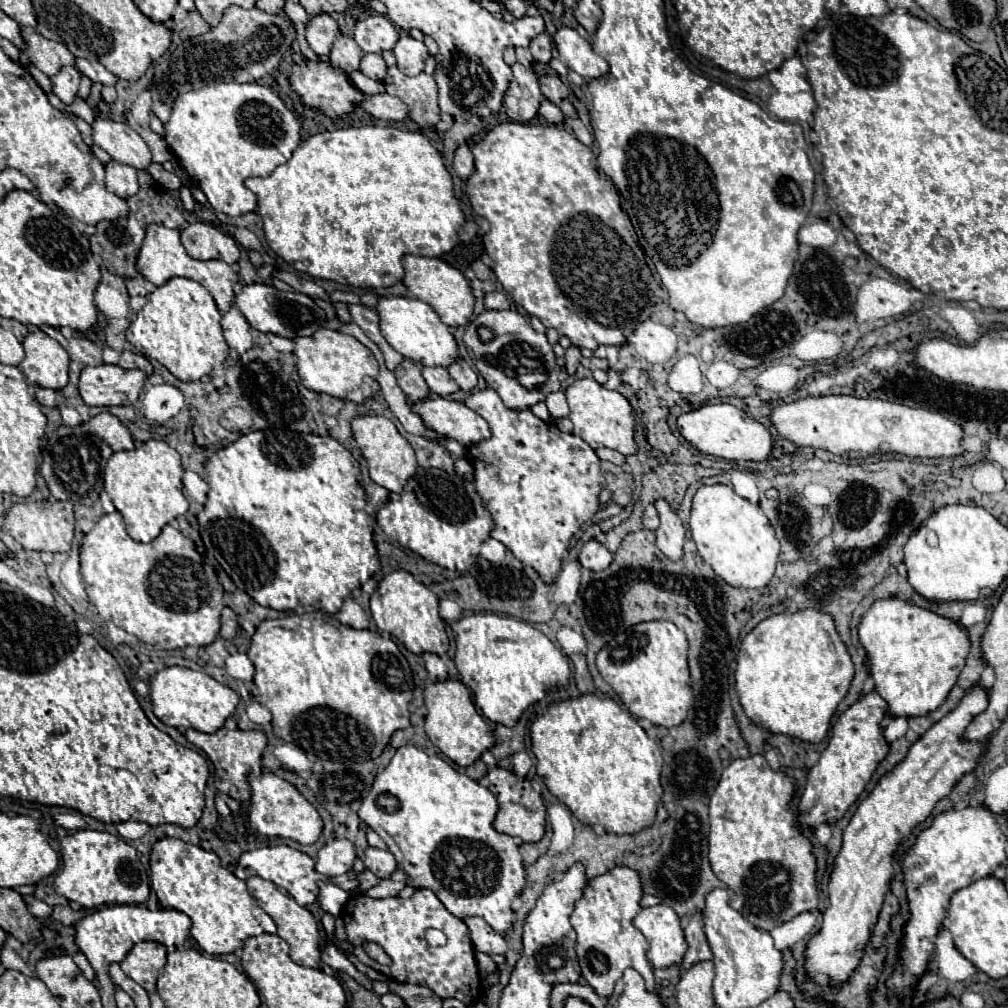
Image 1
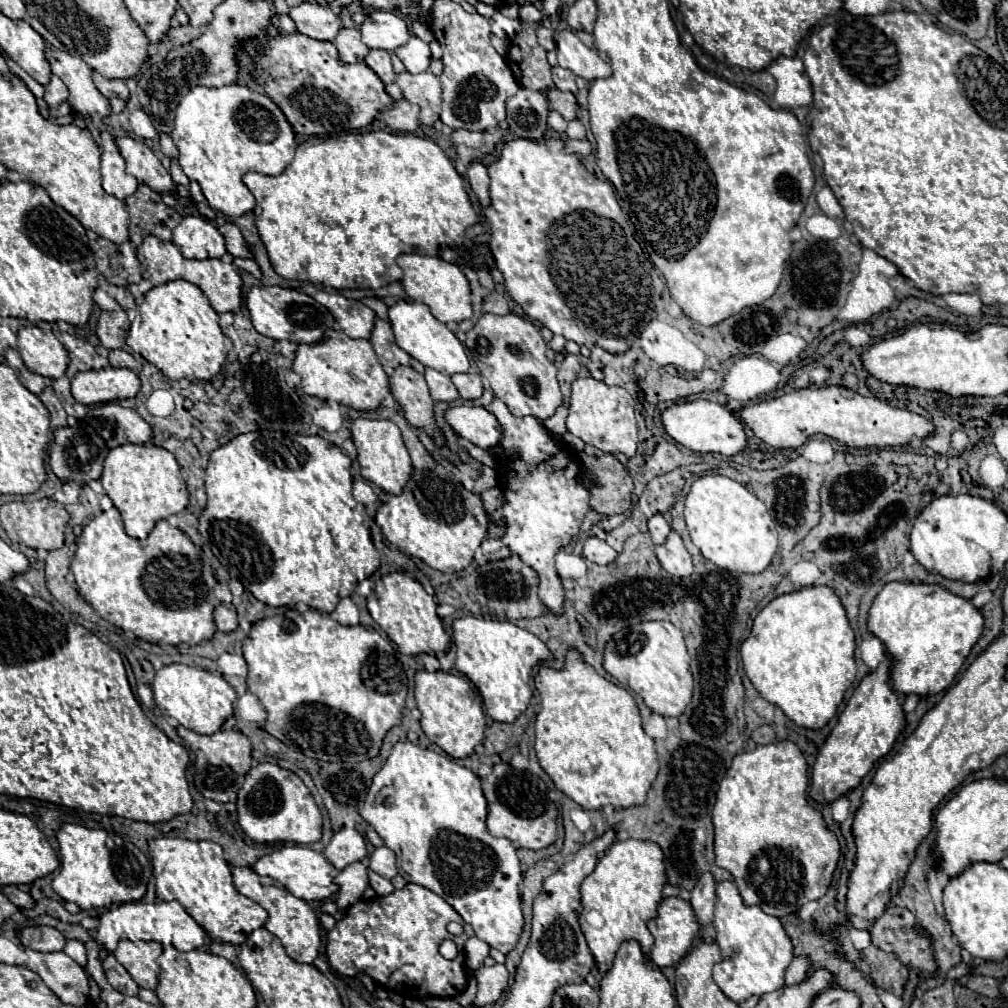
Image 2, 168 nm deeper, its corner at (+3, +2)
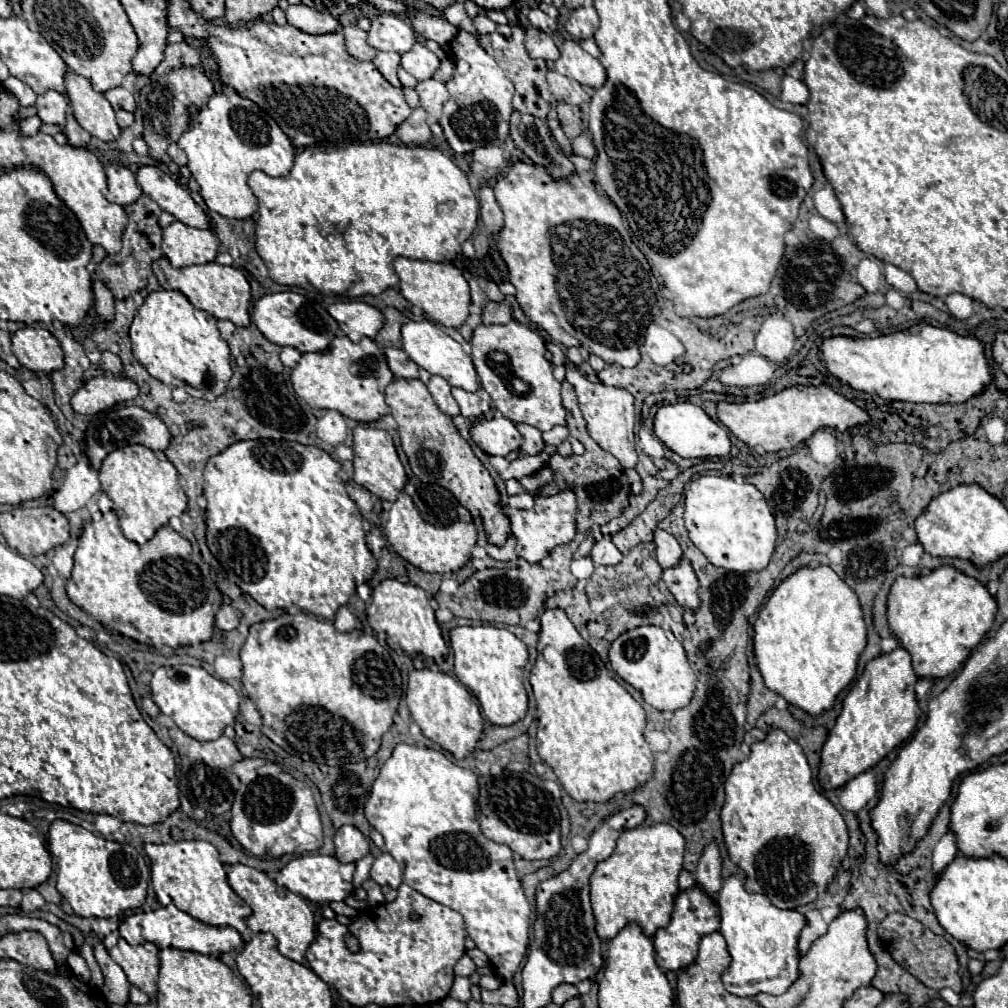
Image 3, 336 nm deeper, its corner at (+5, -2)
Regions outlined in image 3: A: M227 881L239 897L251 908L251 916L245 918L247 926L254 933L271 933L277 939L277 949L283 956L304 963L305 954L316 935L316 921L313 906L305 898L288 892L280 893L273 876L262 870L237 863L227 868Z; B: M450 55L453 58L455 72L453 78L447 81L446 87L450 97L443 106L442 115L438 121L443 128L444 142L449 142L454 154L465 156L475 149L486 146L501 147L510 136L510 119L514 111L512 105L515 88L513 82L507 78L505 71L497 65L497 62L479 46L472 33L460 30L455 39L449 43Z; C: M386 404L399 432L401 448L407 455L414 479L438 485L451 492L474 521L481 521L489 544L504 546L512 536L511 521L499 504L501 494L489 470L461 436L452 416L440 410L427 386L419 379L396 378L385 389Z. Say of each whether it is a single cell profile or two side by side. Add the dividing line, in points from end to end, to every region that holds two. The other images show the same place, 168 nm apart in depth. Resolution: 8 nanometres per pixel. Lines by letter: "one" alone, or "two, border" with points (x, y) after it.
A: one
B: one
C: one

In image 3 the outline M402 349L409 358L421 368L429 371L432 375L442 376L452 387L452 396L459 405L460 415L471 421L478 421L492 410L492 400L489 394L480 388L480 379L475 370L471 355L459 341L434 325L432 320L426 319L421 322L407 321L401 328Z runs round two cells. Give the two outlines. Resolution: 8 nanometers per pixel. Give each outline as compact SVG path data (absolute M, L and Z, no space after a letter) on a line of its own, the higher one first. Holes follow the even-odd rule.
M432 320L407 321L406 324L403 324L401 332L402 349L417 366L425 368L432 375L442 376L451 387L463 388L467 392L475 392L480 388L480 379L469 351L451 335L434 325Z
M452 387L452 396L459 405L460 415L473 422L484 418L493 409L491 397L483 388L467 392L463 388Z

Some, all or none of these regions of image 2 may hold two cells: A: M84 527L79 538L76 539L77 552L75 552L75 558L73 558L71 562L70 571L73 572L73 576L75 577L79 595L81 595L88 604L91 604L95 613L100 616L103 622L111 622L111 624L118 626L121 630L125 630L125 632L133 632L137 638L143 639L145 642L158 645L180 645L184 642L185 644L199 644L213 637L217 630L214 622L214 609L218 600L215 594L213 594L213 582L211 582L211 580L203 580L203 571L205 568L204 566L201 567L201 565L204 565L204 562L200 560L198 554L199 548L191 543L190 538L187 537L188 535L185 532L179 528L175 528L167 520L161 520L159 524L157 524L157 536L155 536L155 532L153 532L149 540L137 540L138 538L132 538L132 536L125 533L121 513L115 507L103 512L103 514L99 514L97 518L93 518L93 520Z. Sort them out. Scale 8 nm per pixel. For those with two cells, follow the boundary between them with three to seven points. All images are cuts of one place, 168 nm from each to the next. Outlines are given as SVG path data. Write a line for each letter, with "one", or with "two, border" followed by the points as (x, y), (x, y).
A: one

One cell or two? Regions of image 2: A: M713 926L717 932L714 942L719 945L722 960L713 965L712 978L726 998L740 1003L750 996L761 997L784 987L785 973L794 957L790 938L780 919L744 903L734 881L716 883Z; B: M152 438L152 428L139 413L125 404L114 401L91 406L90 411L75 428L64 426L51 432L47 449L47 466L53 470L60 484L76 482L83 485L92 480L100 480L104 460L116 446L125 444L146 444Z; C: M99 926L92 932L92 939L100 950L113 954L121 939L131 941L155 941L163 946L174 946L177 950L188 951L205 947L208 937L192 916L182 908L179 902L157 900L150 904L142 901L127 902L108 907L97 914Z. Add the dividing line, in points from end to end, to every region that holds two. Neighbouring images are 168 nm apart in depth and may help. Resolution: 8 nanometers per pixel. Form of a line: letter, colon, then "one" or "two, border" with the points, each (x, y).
A: one
B: one
C: one

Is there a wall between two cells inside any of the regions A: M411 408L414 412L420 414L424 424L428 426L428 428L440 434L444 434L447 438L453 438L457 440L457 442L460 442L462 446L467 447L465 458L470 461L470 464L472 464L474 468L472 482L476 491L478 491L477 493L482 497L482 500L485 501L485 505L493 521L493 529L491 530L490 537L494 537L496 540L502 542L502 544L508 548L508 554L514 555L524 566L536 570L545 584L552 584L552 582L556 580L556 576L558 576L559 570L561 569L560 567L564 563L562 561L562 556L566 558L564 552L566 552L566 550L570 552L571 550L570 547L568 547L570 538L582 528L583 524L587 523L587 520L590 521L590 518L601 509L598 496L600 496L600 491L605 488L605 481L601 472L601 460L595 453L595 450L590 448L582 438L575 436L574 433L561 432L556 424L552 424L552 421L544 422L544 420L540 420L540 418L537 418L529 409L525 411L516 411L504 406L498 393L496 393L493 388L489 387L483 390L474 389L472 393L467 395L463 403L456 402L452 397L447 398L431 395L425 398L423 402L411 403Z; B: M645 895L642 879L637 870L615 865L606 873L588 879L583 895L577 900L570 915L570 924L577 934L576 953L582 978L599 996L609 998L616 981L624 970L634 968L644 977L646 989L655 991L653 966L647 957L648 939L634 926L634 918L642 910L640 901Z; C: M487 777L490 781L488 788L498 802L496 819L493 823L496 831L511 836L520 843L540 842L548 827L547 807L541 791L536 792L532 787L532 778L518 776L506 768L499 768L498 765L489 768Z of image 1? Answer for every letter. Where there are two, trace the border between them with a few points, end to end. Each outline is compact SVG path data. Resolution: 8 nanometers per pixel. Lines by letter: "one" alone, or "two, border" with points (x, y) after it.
A: two, border (463, 403), (473, 409), (488, 424), (490, 431), (489, 438), (472, 443), (467, 447)
B: one
C: one

